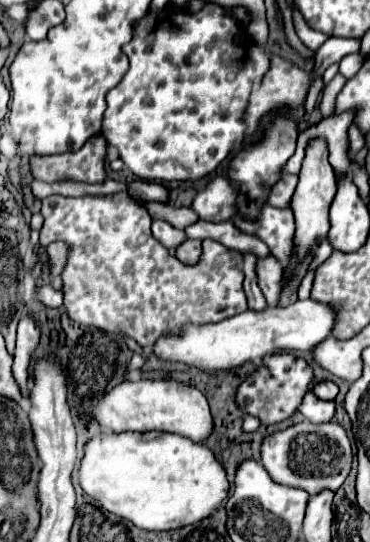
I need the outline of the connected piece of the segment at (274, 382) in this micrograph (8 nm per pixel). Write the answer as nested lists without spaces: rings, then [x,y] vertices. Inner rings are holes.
[[[280,353],[278,357],[262,359],[258,371],[240,385],[236,401],[244,413],[258,417],[264,425],[280,423],[298,409],[302,397],[308,391],[310,381],[312,381],[312,367],[304,359],[298,359],[292,353]]]

